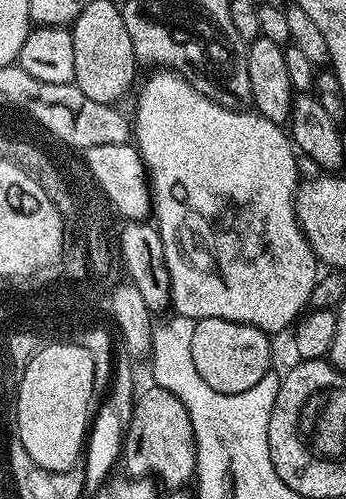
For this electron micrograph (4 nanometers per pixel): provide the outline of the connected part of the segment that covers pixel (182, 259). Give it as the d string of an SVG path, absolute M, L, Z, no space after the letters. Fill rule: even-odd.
M173 70L151 72L154 73L143 82L142 89L140 89L141 84L137 89L137 92L139 91L138 109L132 112L132 140L139 154L142 155L143 164L146 165L148 192L154 195L152 216L156 221L160 242L164 246L164 262L168 266L170 302L173 311L177 315L186 316L195 322L204 318L224 318L232 322L251 324L267 334L282 332L286 327L289 329L299 319L303 309L309 305L312 288L316 286L320 277L319 260L314 256L312 246L309 245L308 238L302 232L295 212L295 191L300 184L300 177L298 178L299 157L296 155L296 149L289 135L284 131L283 125L273 124L271 120L259 116L253 110L242 112L246 110L228 108L226 105L208 98Z

